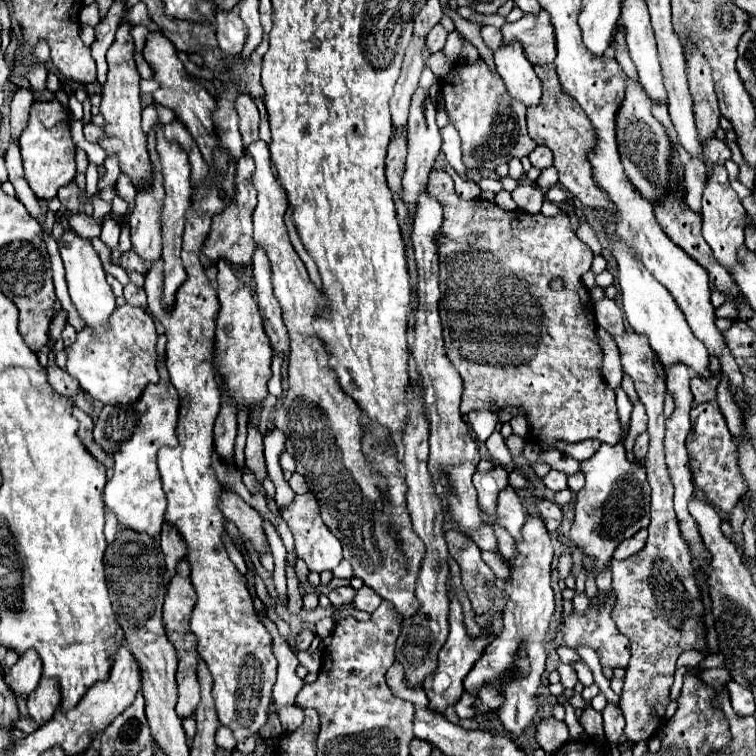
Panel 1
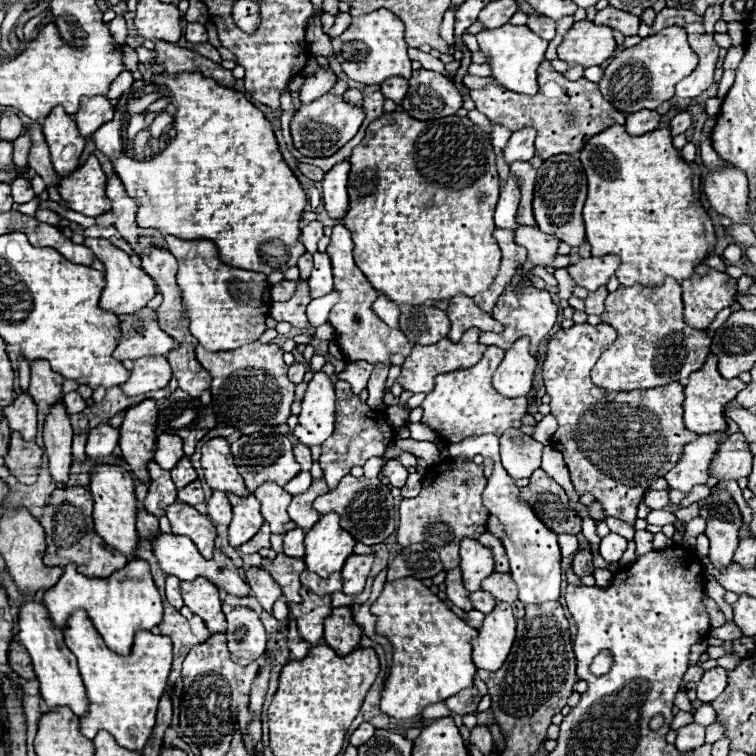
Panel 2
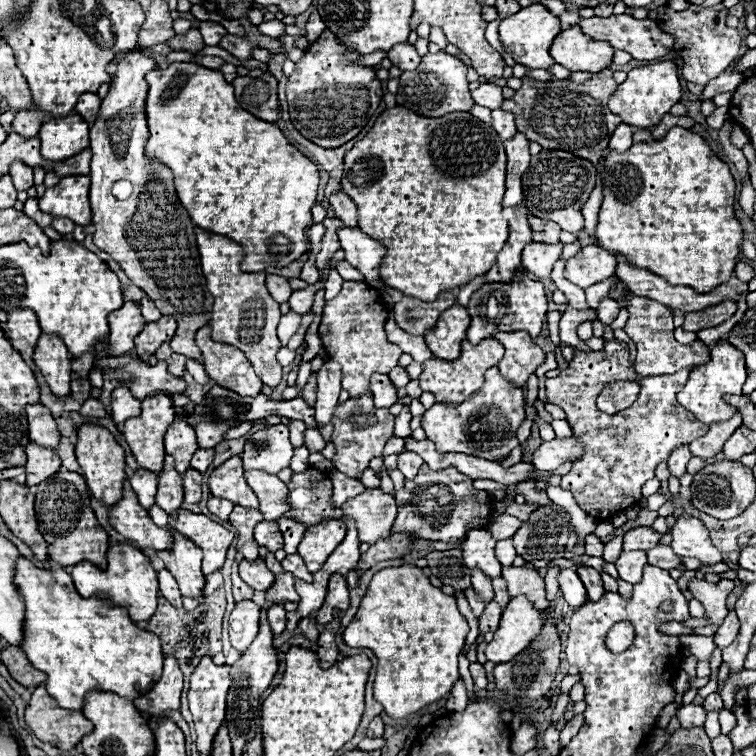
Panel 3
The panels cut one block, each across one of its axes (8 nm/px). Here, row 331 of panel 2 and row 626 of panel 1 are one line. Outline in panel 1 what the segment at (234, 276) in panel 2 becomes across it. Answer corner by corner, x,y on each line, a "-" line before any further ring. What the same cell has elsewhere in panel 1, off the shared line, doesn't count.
176,120
164,126
166,138
178,142
190,158
192,164
192,206
186,212
184,230
184,266
188,272
186,282
176,292
174,310
166,312
160,306
162,296
162,260
156,262
150,272
146,272
146,294
152,316
164,326
168,338
166,344
166,368
170,380
180,396
180,416
178,416
178,446
162,446
158,450
158,470
162,476
162,488
168,498
168,508
164,522
174,524
186,542
186,560
192,566
192,586
196,588
198,600
190,614
190,628
198,638
198,652
204,658
212,678
212,696
216,702
218,720
222,726
230,728
238,742
246,740
268,720
268,704
272,698
272,686
276,682
276,656
272,654
272,636
266,626
256,616
250,592
238,572
236,564
230,560
222,536
226,534
224,516
220,510
222,484
216,478
212,466
214,438
212,428
218,416
220,398
212,372
210,348
214,344
214,318
218,314
216,290
210,286
204,268
198,260
200,246
210,232
210,220
214,214
222,212
224,196
216,188
202,188
202,180
208,176
210,168
204,162
194,138

